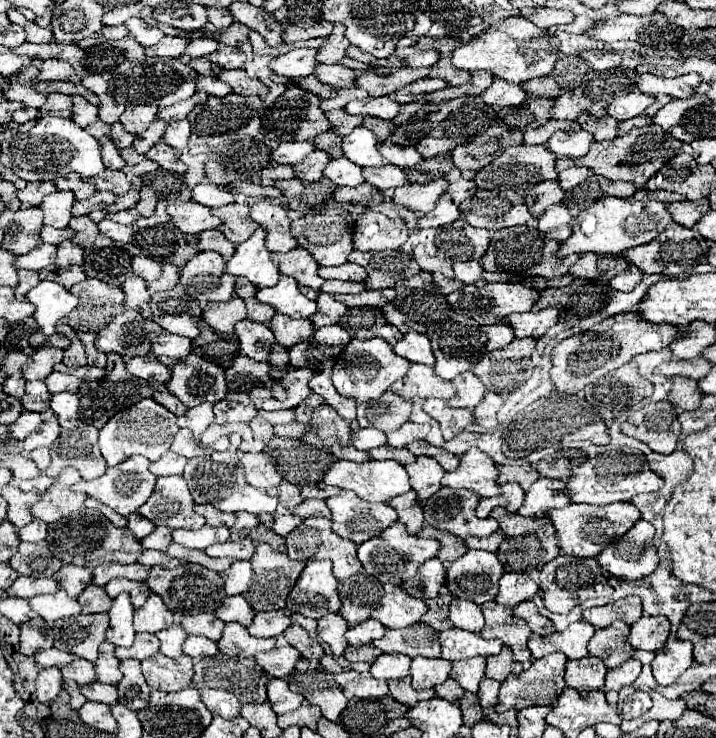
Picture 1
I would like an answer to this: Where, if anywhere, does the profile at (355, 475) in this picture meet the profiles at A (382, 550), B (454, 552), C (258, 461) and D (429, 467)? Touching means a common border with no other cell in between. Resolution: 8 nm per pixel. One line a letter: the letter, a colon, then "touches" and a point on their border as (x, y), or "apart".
A: apart
B: apart
C: apart
D: touches (408, 475)

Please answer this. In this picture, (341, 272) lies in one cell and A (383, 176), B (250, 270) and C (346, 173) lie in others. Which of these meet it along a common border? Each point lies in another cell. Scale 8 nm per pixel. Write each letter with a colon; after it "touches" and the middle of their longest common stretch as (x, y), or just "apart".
A: apart
B: apart
C: apart

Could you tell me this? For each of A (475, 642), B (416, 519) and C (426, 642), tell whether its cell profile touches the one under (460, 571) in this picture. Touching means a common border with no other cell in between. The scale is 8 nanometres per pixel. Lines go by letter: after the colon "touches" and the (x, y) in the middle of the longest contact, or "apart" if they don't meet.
A: apart
B: apart
C: apart

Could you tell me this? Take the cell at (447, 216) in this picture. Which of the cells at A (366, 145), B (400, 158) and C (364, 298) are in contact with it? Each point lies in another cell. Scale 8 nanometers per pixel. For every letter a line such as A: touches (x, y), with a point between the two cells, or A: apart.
A: apart
B: apart
C: apart

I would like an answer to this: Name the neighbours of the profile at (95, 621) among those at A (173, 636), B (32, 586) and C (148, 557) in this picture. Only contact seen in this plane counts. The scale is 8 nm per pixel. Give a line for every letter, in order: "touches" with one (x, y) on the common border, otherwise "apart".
A: apart
B: apart
C: apart

